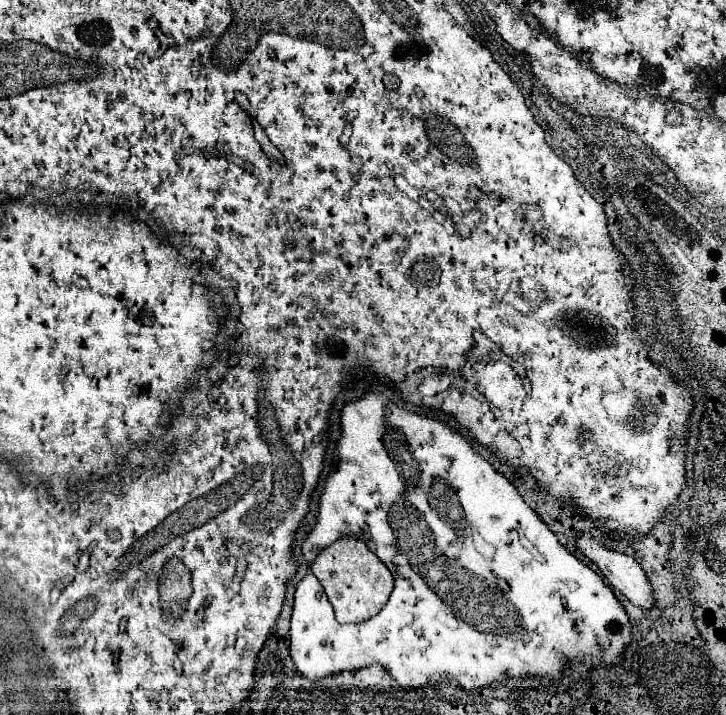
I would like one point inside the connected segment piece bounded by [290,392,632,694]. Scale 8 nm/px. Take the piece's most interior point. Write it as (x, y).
(484, 592)

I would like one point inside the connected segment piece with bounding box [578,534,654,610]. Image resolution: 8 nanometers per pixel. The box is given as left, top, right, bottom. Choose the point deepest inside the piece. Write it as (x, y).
(624, 573)

